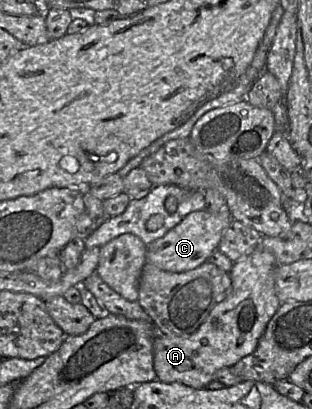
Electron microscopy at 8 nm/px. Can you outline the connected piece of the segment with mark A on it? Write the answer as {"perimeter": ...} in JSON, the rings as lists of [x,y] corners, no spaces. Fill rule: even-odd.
{"perimeter":[[[261,244],[251,254],[240,258],[229,272],[232,285],[227,297],[217,303],[204,323],[191,335],[167,336],[157,334],[153,342],[153,367],[157,380],[164,383],[178,382],[203,389],[214,380],[214,374],[220,368],[230,368],[245,356],[253,353],[266,326],[280,306],[276,295],[274,271],[277,267],[275,257]]]}

